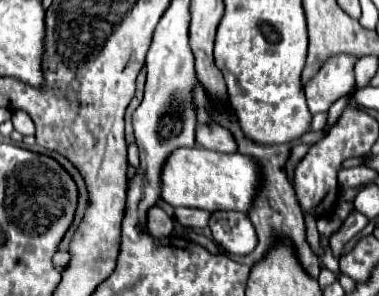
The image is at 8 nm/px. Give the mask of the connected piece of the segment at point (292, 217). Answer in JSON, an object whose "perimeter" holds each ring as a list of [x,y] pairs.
{"perimeter":[[[225,110],[215,112],[215,114],[213,114],[213,120],[233,132],[233,136],[237,138],[237,144],[239,144],[239,152],[241,152],[241,154],[255,156],[255,158],[259,158],[259,160],[263,162],[263,174],[265,174],[265,182],[263,182],[265,186],[261,188],[261,192],[259,192],[261,196],[259,196],[257,202],[255,202],[257,208],[253,208],[253,210],[249,212],[249,218],[251,218],[251,222],[253,222],[253,226],[255,226],[255,230],[257,230],[257,236],[259,236],[259,244],[257,244],[257,248],[255,248],[251,254],[246,256],[232,255],[230,253],[226,254],[236,262],[243,262],[243,264],[247,264],[247,266],[255,266],[255,264],[257,264],[259,260],[263,260],[265,254],[279,242],[279,238],[287,238],[287,240],[293,244],[295,254],[297,254],[301,266],[307,270],[309,276],[317,278],[317,276],[319,276],[317,256],[315,256],[313,248],[311,248],[309,242],[307,242],[305,218],[303,218],[303,212],[301,212],[301,208],[299,208],[299,204],[297,204],[295,192],[293,192],[293,188],[291,188],[291,184],[289,184],[289,180],[287,180],[287,174],[285,174],[285,160],[287,160],[287,154],[291,152],[291,148],[293,148],[295,144],[271,144],[271,146],[263,146],[263,144],[257,144],[257,142],[253,142],[253,140],[247,140],[247,138],[243,136],[241,128],[239,128],[237,118],[235,118],[233,114],[225,116]]]}

